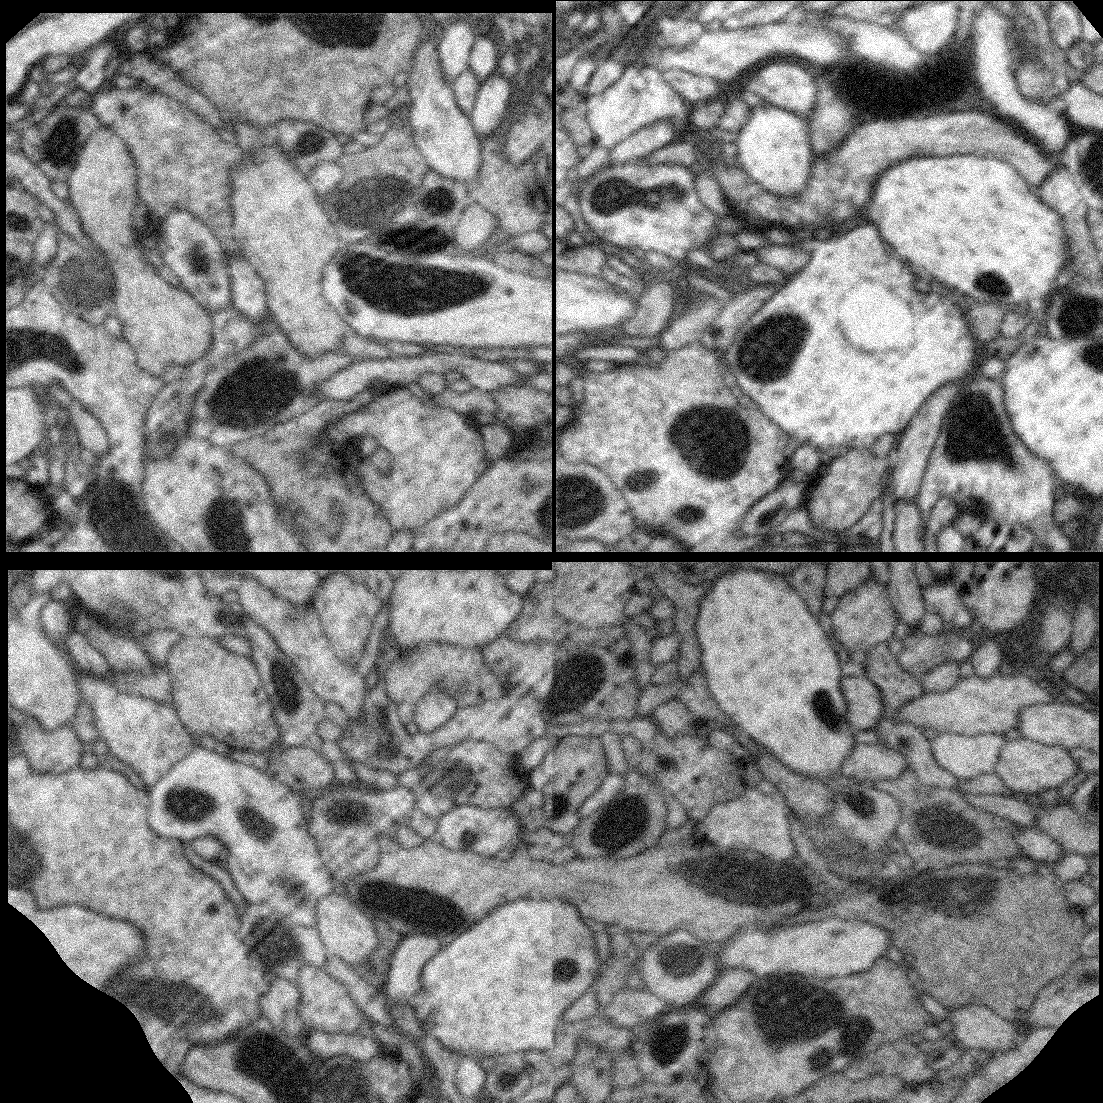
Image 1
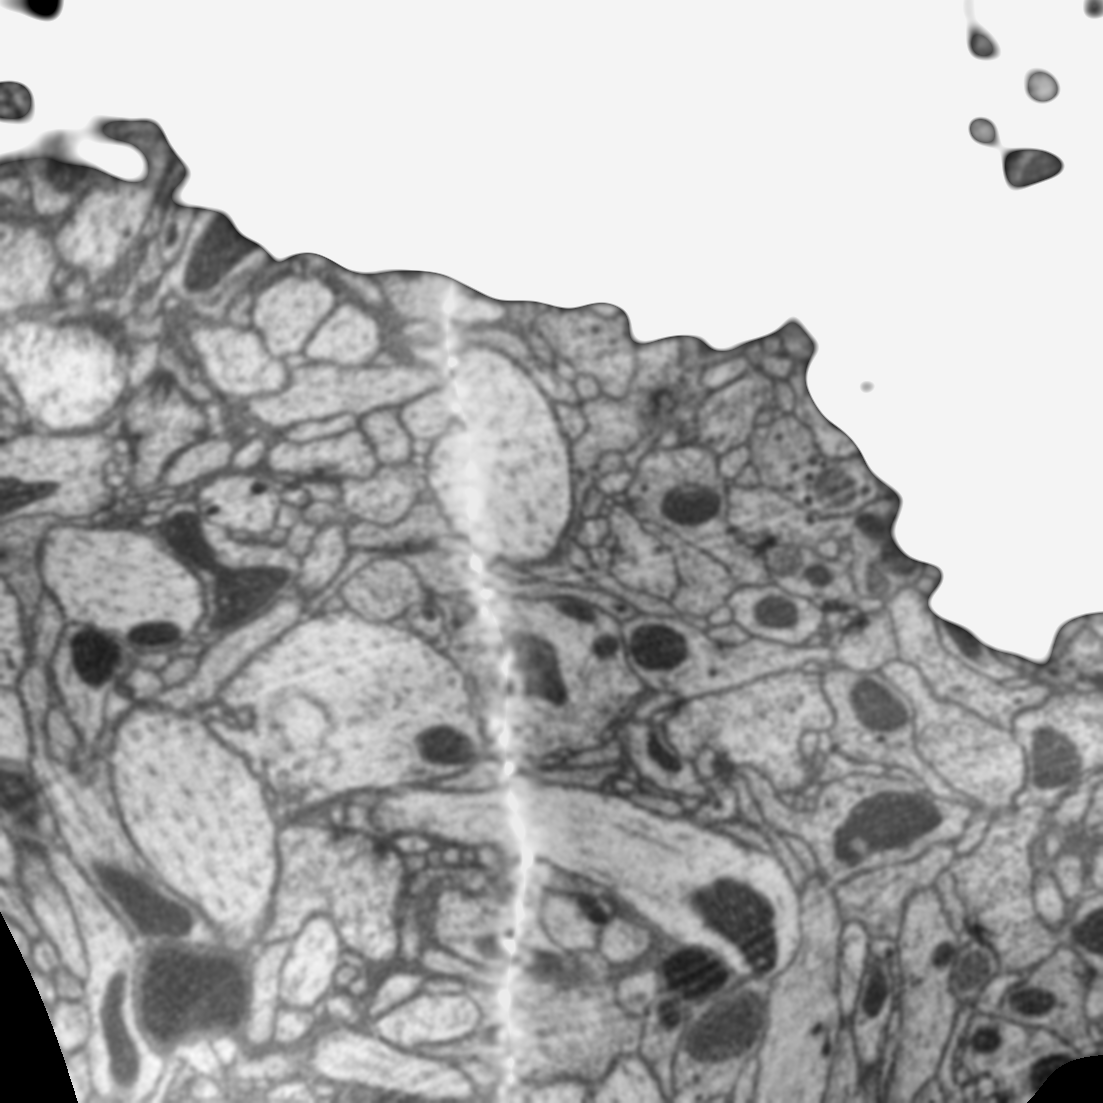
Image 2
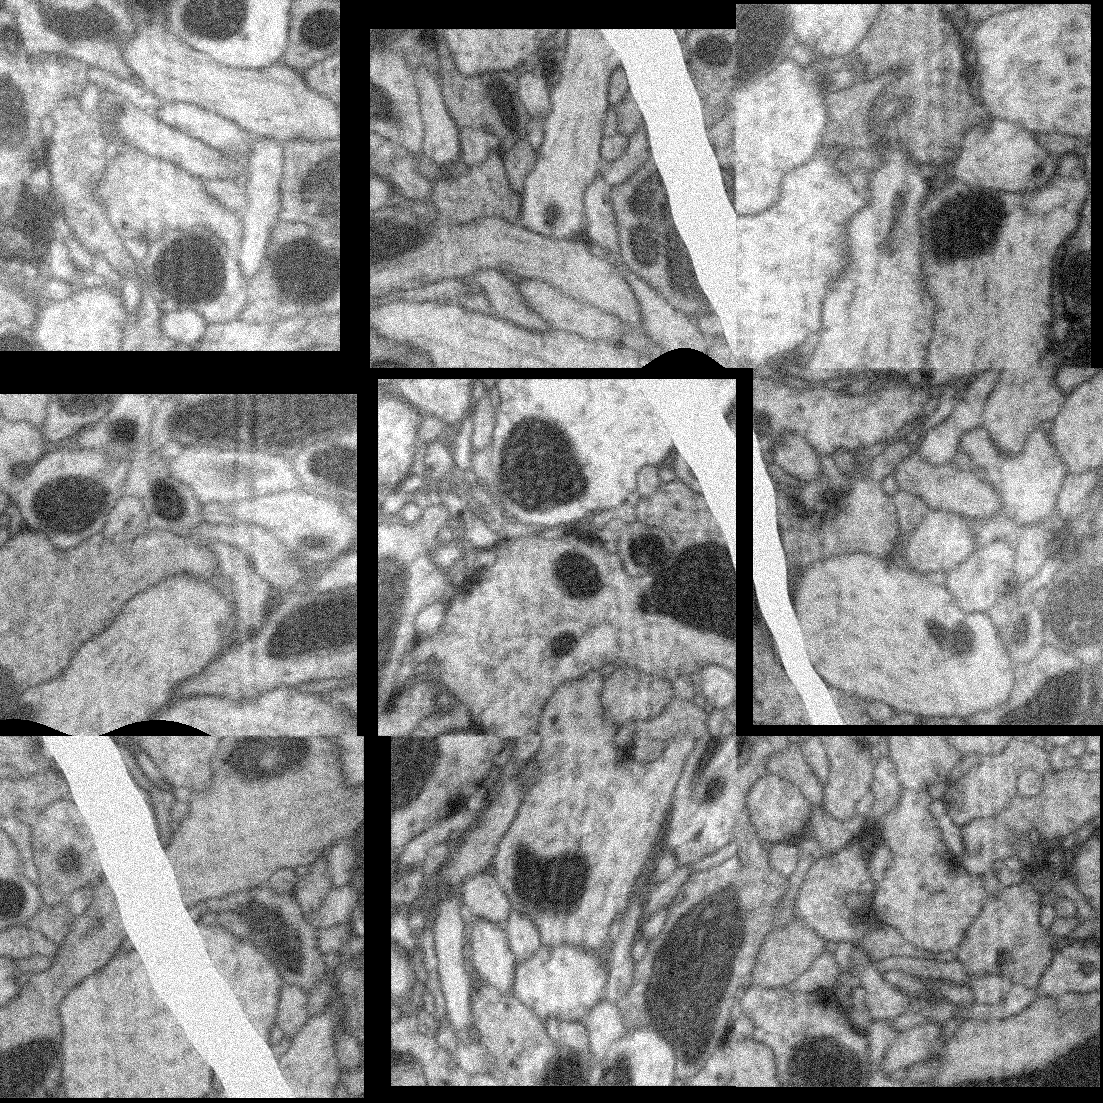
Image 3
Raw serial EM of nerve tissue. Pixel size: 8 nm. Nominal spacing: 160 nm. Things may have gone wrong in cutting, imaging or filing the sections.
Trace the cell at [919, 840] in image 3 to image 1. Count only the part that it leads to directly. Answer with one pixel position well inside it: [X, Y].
[437, 708]

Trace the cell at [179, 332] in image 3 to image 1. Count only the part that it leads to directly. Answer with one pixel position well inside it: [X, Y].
[92, 437]

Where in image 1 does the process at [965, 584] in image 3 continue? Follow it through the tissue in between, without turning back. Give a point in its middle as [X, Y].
[878, 761]

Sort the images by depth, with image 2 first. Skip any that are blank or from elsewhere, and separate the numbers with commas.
2, 1, 3

